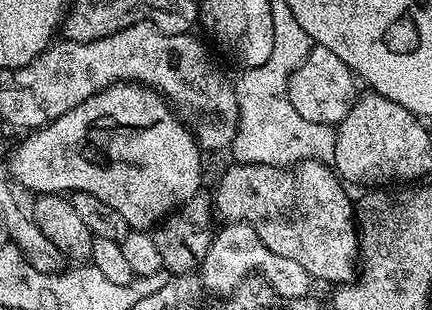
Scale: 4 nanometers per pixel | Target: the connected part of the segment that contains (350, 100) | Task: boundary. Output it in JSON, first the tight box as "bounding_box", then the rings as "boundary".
{"bounding_box":[288,46,358,125],"boundary":[[[313,46],[288,79],[288,97],[299,117],[306,117],[307,121],[312,122],[339,125],[358,98],[356,86],[358,80],[342,57],[330,53],[330,49],[325,47]]]}

